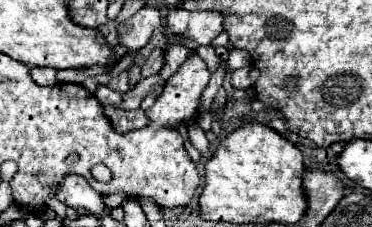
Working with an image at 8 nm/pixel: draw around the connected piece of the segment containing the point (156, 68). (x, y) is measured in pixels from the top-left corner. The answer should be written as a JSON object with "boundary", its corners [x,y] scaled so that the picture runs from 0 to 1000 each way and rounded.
{"boundary":[[[417,211],[379,308],[382,335],[392,344],[425,322],[435,300],[438,278],[441,225],[430,211]]]}

